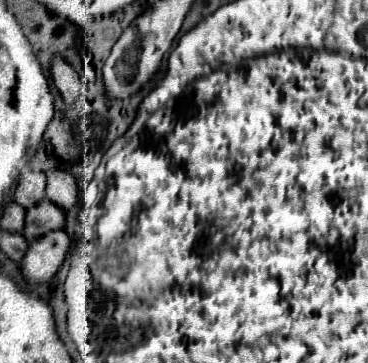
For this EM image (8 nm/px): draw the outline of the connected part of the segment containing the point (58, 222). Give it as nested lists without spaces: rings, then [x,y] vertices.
[[[43,198],[39,204],[35,204],[35,208],[27,210],[27,218],[25,218],[25,238],[33,240],[35,236],[41,236],[49,230],[57,230],[65,226],[65,210],[59,208],[55,202]]]

